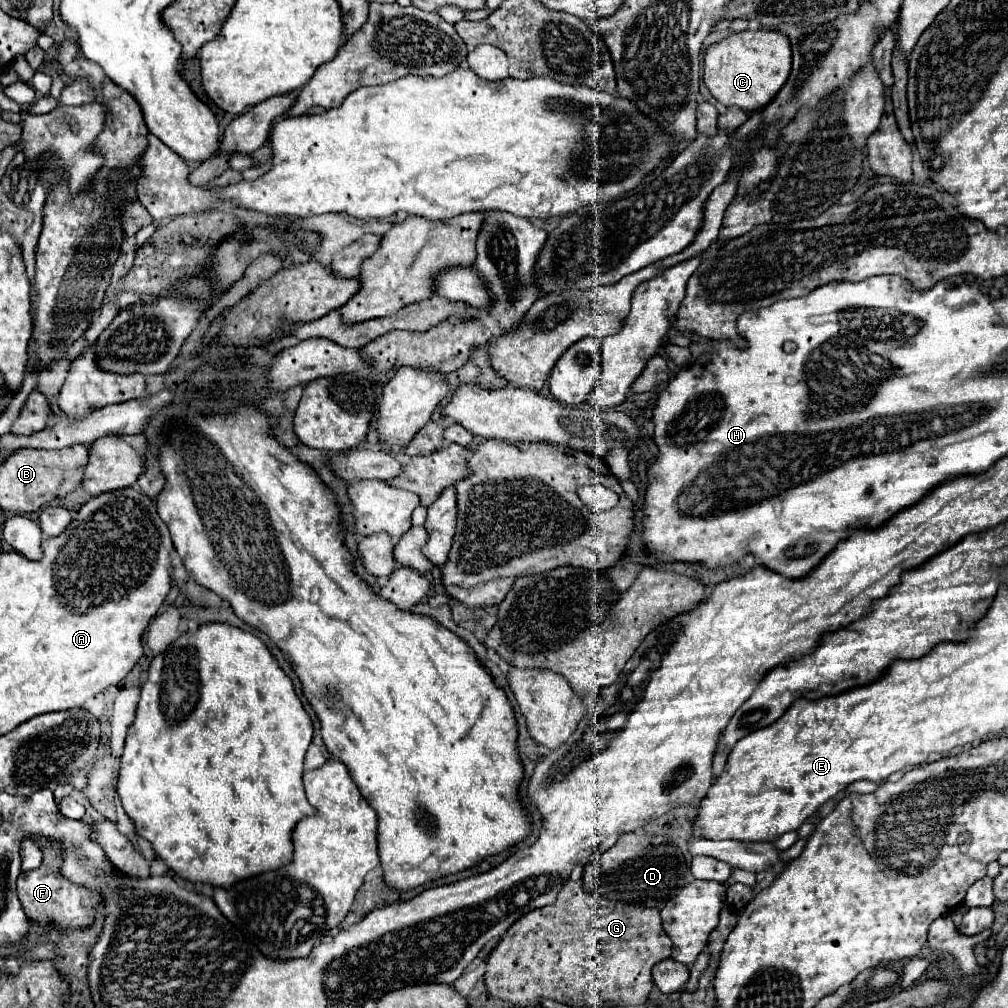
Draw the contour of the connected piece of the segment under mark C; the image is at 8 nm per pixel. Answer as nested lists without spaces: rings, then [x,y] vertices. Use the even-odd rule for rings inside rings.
[[[743,30],[729,34],[705,50],[703,80],[709,92],[723,106],[737,106],[755,112],[781,90],[791,72],[791,42],[777,30]]]

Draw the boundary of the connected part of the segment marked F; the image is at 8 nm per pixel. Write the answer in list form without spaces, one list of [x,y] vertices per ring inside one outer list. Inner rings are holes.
[[[57,842],[43,846],[43,864],[37,870],[23,872],[17,878],[17,894],[23,904],[23,910],[29,918],[41,922],[41,924],[61,924],[65,926],[87,926],[93,922],[93,906],[99,902],[99,894],[91,894],[81,886],[75,886],[67,882],[59,868],[61,868],[61,846]]]

